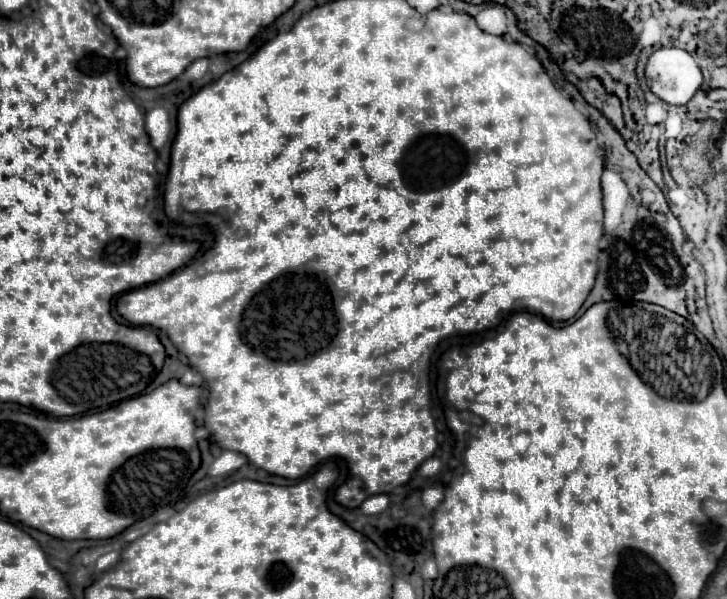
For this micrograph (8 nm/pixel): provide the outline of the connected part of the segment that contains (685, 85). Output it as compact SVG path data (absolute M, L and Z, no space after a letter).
M681 48L655 50L645 66L649 90L667 104L687 104L703 82L693 56Z

